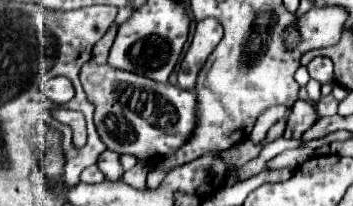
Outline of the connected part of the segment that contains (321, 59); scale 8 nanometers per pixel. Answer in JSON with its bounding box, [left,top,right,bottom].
[306,56,334,84]

